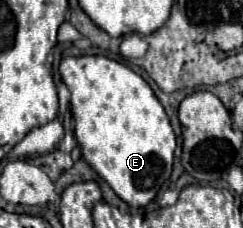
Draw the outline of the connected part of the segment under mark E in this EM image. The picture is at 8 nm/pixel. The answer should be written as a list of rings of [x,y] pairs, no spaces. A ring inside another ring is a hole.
[[[67,56],[59,64],[63,82],[71,92],[71,112],[75,120],[75,138],[81,144],[85,162],[115,190],[115,194],[129,206],[147,206],[169,180],[175,152],[175,134],[171,122],[151,90],[151,86],[129,66],[115,62],[107,56]]]

